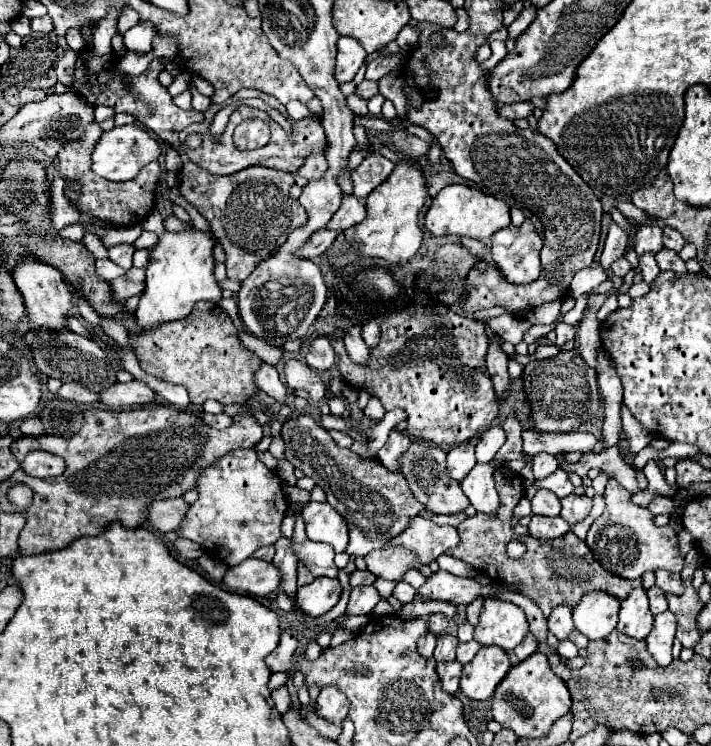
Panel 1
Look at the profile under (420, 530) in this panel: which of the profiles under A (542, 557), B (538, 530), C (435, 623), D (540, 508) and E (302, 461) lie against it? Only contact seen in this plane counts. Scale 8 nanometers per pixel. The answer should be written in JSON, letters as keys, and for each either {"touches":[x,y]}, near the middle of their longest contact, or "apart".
{"A":{"touches":[458,542]},"B":"apart","C":"apart","D":"apart","E":{"touches":[423,518]}}

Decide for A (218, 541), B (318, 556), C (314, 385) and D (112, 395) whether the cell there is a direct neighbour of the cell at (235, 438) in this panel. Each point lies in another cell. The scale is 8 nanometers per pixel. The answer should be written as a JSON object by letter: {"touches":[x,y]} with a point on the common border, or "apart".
{"A":{"touches":[217,460]},"B":"apart","C":"apart","D":{"touches":[131,407]}}

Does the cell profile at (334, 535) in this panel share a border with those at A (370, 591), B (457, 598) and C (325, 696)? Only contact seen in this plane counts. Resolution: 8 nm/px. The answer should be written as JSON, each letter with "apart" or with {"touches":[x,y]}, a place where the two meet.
{"A":"apart","B":"apart","C":"apart"}

